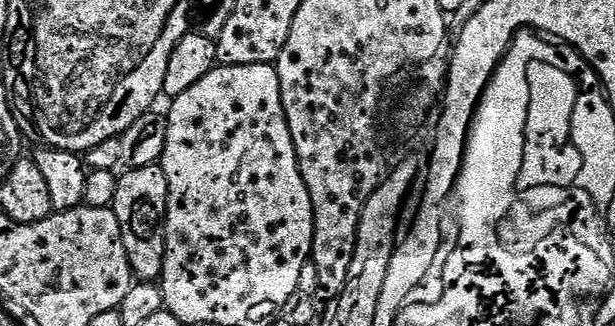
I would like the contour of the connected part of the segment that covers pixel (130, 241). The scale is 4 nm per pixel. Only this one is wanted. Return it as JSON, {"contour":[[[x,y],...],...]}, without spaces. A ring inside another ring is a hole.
{"contour":[[[161,166],[130,169],[118,180],[112,210],[120,221],[124,237],[124,249],[128,253],[130,270],[139,280],[158,281],[164,269],[166,252],[166,206],[168,205],[168,181]]]}

